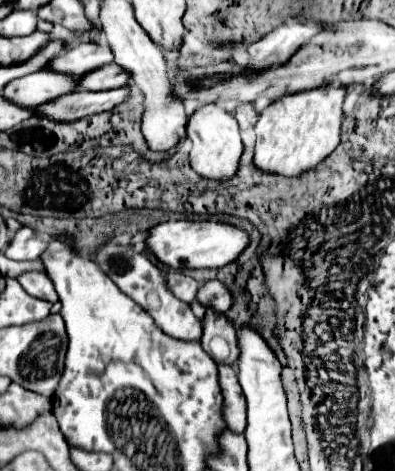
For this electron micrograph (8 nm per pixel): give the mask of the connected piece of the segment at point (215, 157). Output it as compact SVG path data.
M205 105L197 109L189 117L187 125L187 139L191 141L191 151L189 151L189 161L191 169L205 177L205 179L215 179L215 181L229 181L237 175L239 171L239 159L243 155L243 141L241 141L241 131L237 121L225 113L217 105Z

